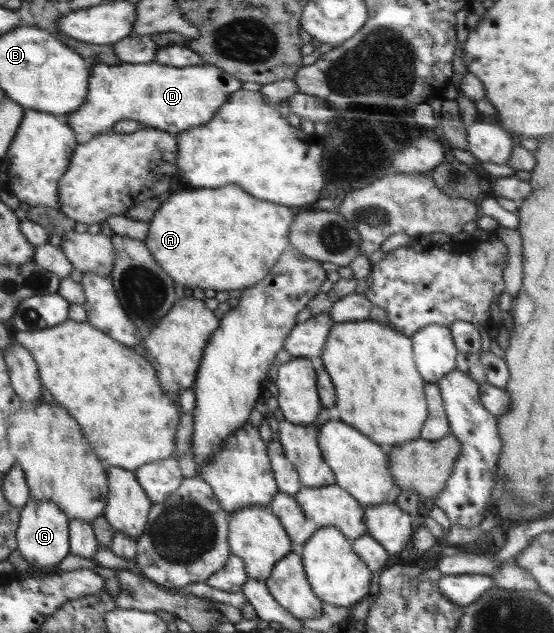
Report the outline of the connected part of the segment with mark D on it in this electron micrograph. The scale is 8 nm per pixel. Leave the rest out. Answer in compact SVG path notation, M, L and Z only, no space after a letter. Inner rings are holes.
M157 61L97 65L88 78L87 102L65 115L80 139L111 132L116 122L132 120L177 135L212 120L217 109L243 82L231 72L212 64L176 67Z

